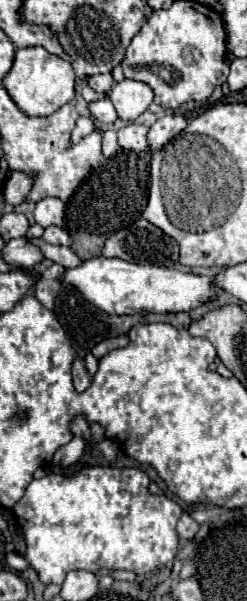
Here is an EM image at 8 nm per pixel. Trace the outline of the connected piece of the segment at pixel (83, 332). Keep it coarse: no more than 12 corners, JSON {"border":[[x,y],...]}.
{"border":[[62,284],[56,316],[84,358],[136,324],[192,324],[190,314],[110,316]]}

